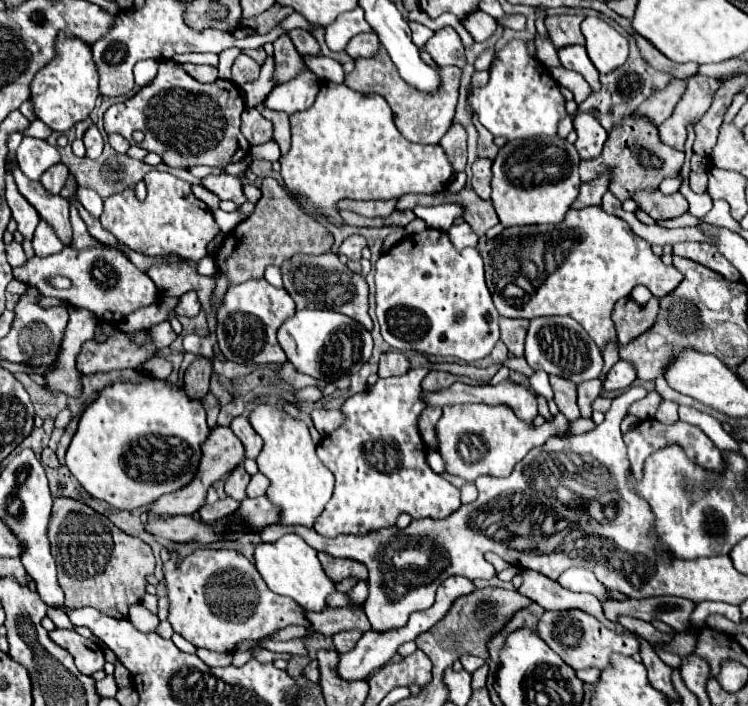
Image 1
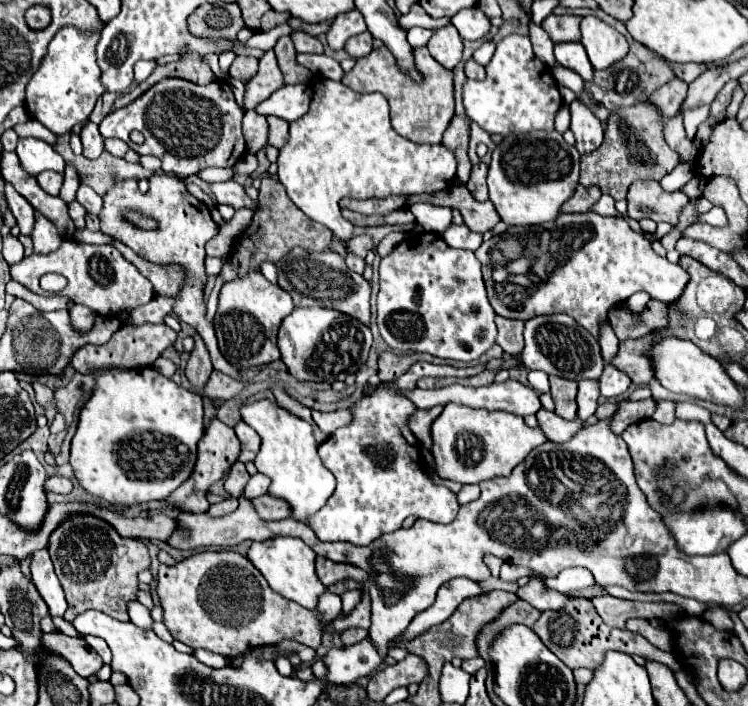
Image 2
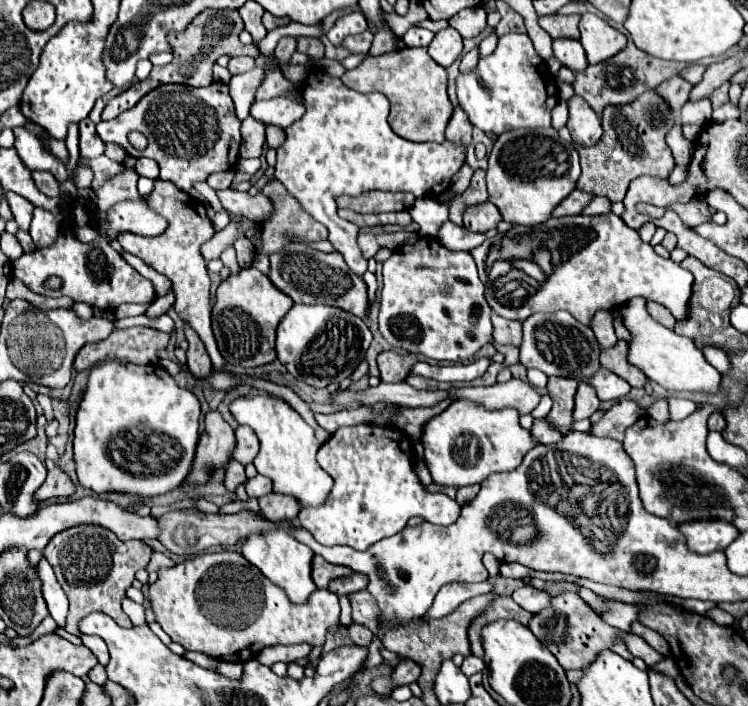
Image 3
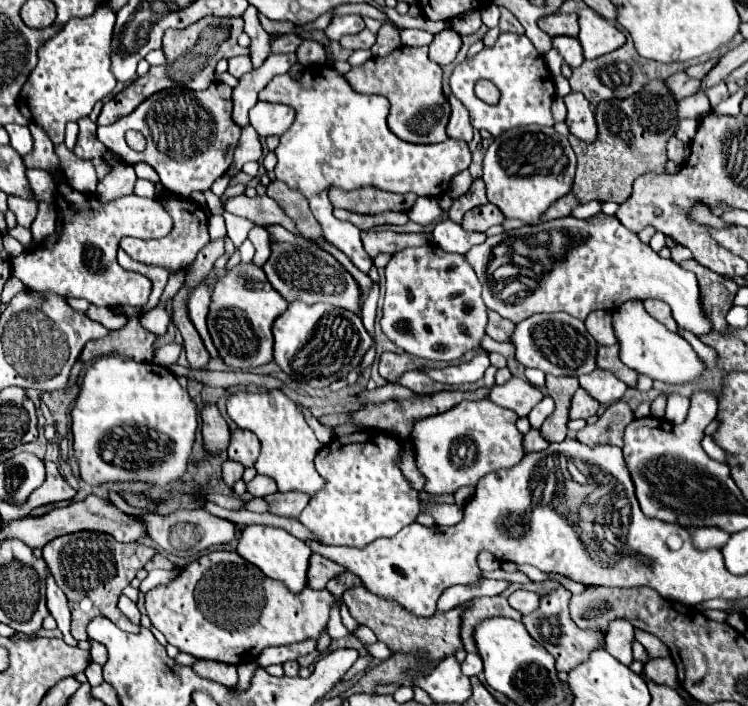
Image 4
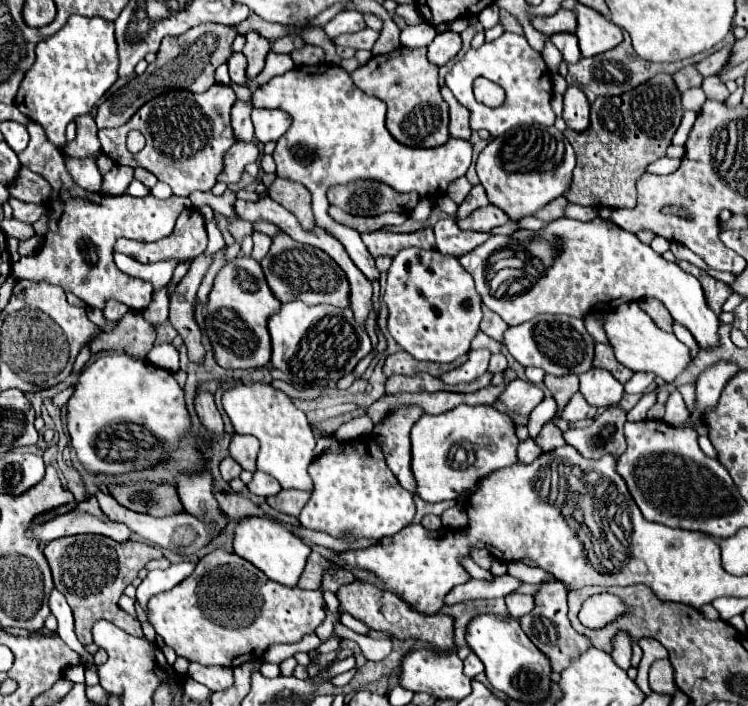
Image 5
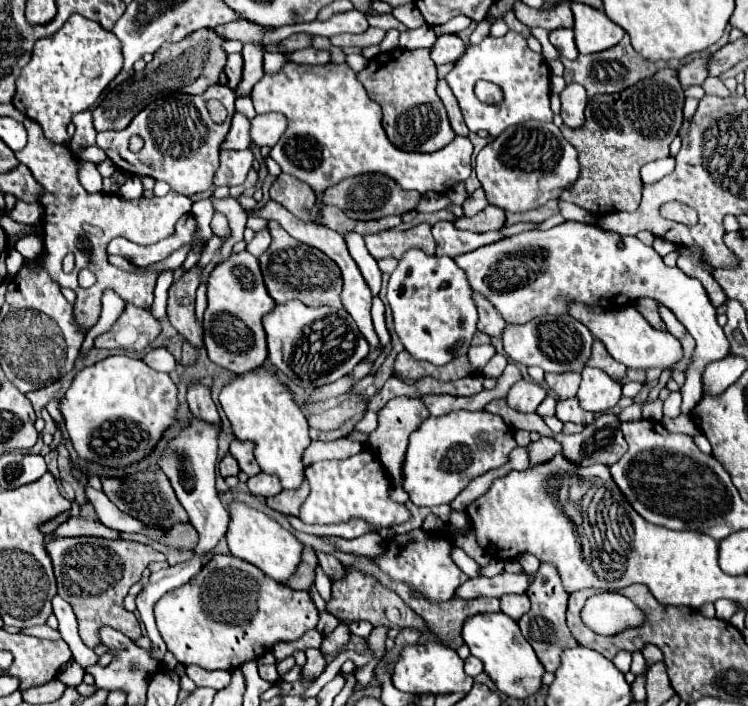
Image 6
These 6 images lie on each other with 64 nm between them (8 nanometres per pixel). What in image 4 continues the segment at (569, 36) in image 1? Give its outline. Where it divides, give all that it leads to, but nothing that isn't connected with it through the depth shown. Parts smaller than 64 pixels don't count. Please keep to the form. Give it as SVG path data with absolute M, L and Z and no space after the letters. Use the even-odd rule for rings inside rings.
M550 14L538 20L548 36L578 36L578 14Z

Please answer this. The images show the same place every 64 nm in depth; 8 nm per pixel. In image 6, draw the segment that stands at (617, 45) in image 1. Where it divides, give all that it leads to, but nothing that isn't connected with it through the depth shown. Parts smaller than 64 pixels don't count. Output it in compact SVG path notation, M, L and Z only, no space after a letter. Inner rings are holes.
M572 2L572 12L574 38L580 54L596 54L616 46L622 40L624 30L618 28L618 24L614 24L604 12L578 2Z

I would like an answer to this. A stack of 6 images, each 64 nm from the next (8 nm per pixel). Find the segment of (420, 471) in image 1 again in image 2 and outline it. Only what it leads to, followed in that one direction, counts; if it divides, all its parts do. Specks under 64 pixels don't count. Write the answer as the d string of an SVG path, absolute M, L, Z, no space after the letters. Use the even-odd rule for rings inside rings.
M416 362L404 376L392 382L380 382L370 394L356 400L348 408L352 422L344 428L338 428L318 446L322 464L336 476L338 482L326 506L316 512L312 520L308 520L308 526L320 540L348 540L352 544L366 546L378 536L398 530L408 516L440 524L448 524L456 518L460 508L456 494L444 484L434 484L432 476L420 464L418 440L408 426L416 406L404 396L404 392L416 388L420 378L442 376L442 370L474 372L476 368L452 368Z

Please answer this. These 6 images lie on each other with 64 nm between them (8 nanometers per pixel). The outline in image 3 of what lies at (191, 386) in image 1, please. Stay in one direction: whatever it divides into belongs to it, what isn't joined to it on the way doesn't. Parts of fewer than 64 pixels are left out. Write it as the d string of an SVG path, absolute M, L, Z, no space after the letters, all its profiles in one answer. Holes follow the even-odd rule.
M186 326L186 340L188 340L188 370L196 380L202 380L206 376L212 374L212 364L208 358L208 352L202 344L202 340L196 336L196 332L192 332L192 328Z

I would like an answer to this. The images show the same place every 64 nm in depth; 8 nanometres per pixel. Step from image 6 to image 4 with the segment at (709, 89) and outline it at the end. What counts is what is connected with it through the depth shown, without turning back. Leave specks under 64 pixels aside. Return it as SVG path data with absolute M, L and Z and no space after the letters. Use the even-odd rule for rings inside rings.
M726 82L718 84L716 88L710 88L710 90L706 92L706 96L710 98L710 104L712 104L712 106L720 104L722 100L726 100L726 98L728 98L728 88L726 88Z

